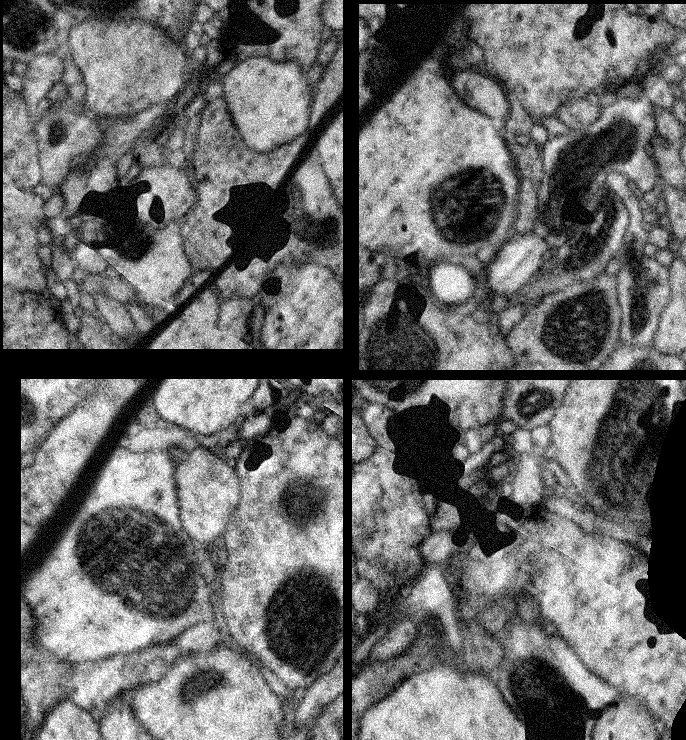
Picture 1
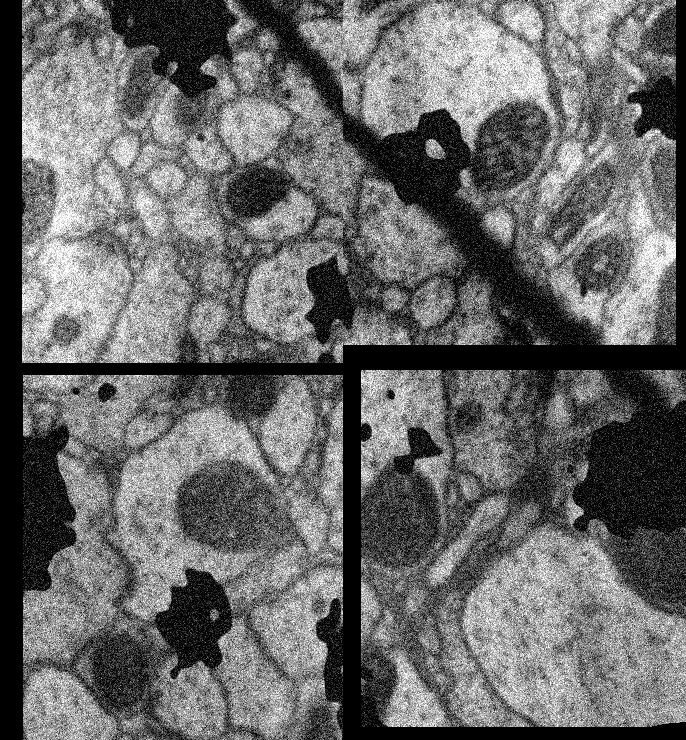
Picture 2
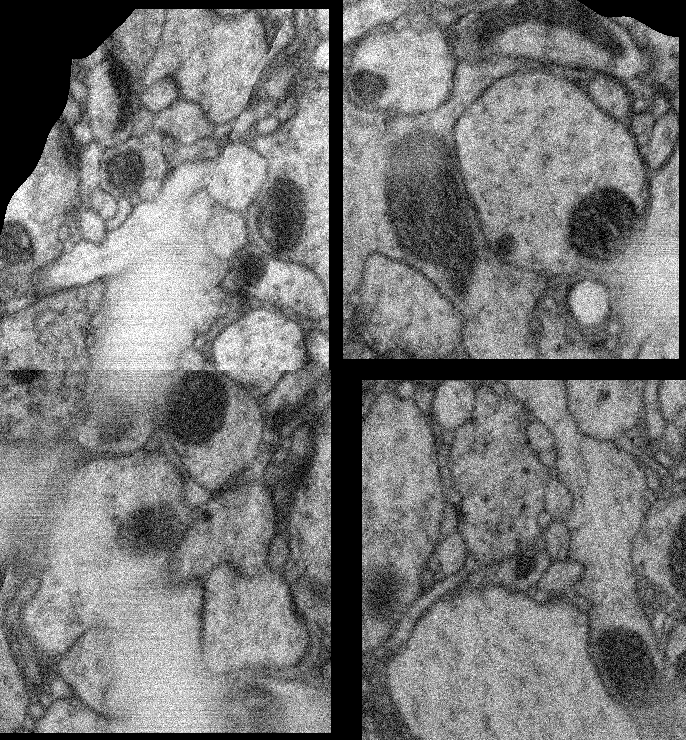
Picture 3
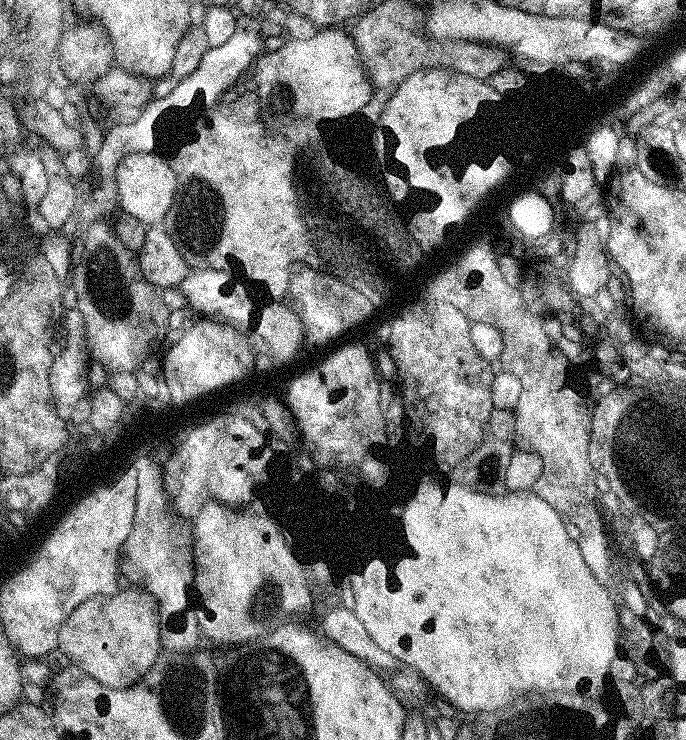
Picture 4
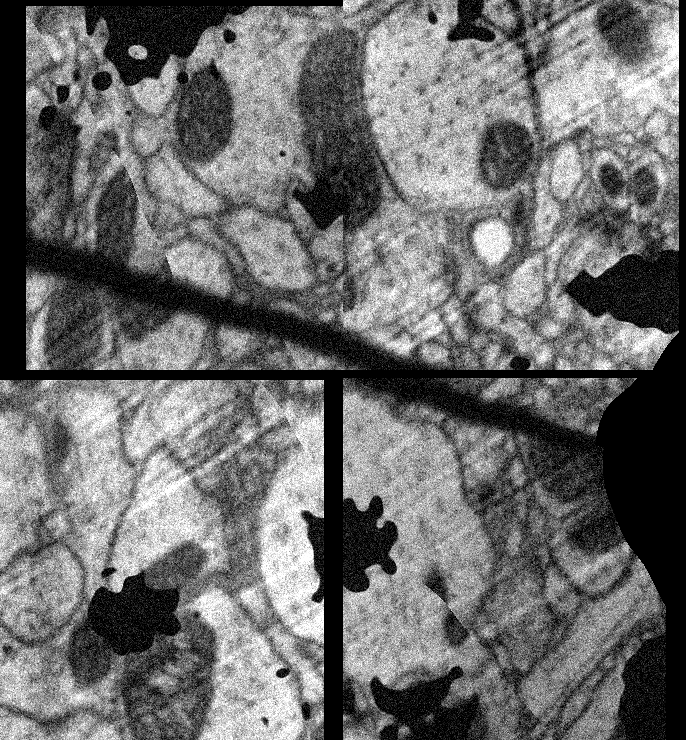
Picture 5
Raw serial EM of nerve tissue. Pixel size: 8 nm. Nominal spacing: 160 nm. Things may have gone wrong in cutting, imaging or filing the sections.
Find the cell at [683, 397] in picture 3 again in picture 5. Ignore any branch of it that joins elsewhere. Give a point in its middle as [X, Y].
[526, 291]

